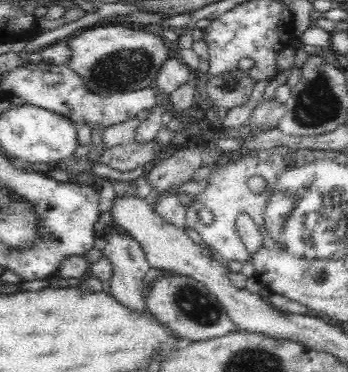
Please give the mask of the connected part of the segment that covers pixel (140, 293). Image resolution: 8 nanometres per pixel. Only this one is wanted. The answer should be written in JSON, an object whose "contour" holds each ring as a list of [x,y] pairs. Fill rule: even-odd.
{"contour":[[[116,229],[108,236],[103,252],[113,265],[113,275],[110,279],[111,296],[115,297],[115,300],[121,305],[125,305],[127,309],[133,309],[139,313],[148,311],[145,299],[146,287],[143,284],[143,279],[145,279],[150,267],[142,247],[130,235],[121,234]]]}

